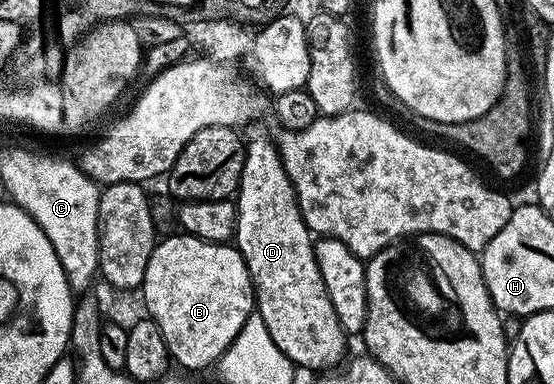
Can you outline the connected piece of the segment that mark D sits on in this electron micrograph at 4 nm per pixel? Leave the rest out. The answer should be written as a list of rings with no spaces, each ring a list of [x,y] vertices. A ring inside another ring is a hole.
[[[251,138],[247,142],[246,160],[236,192],[236,206],[238,220],[233,242],[246,262],[246,268],[254,284],[256,312],[264,319],[264,325],[267,326],[272,341],[290,358],[295,368],[337,368],[347,358],[348,336],[336,317],[336,309],[332,309],[332,301],[328,301],[328,289],[324,289],[324,277],[320,277],[320,269],[316,265],[315,240],[300,213],[298,194],[284,169],[282,155],[278,152],[273,138]]]

